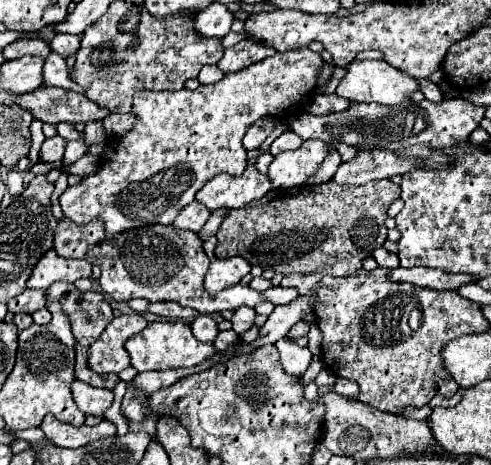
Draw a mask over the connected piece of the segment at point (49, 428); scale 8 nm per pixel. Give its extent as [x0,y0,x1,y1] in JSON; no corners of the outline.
[39,414,115,448]

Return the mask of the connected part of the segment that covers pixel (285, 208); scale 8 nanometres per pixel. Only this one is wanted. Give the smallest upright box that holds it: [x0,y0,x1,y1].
[215,180,401,274]

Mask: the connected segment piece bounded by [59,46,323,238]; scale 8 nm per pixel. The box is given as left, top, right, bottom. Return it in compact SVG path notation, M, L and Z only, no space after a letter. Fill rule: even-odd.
M301 46L299 50L281 52L261 62L255 62L245 70L225 74L223 80L209 86L199 86L197 90L183 88L179 92L135 94L131 114L137 120L133 128L113 142L111 156L109 148L105 148L99 160L99 170L93 176L83 178L77 186L69 186L59 196L63 214L75 224L85 224L93 218L101 218L105 222L107 238L113 238L115 234L127 228L149 224L173 224L177 214L195 200L195 192L201 190L209 178L221 172L227 172L231 176L243 174L247 166L247 150L243 148L241 140L251 124L255 124L263 116L291 120L307 110L307 106L311 104L317 70L321 68L321 64L323 60L317 52L311 52L307 46Z

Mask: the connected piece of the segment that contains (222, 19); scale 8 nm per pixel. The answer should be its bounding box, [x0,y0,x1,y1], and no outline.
[193,2,233,38]

